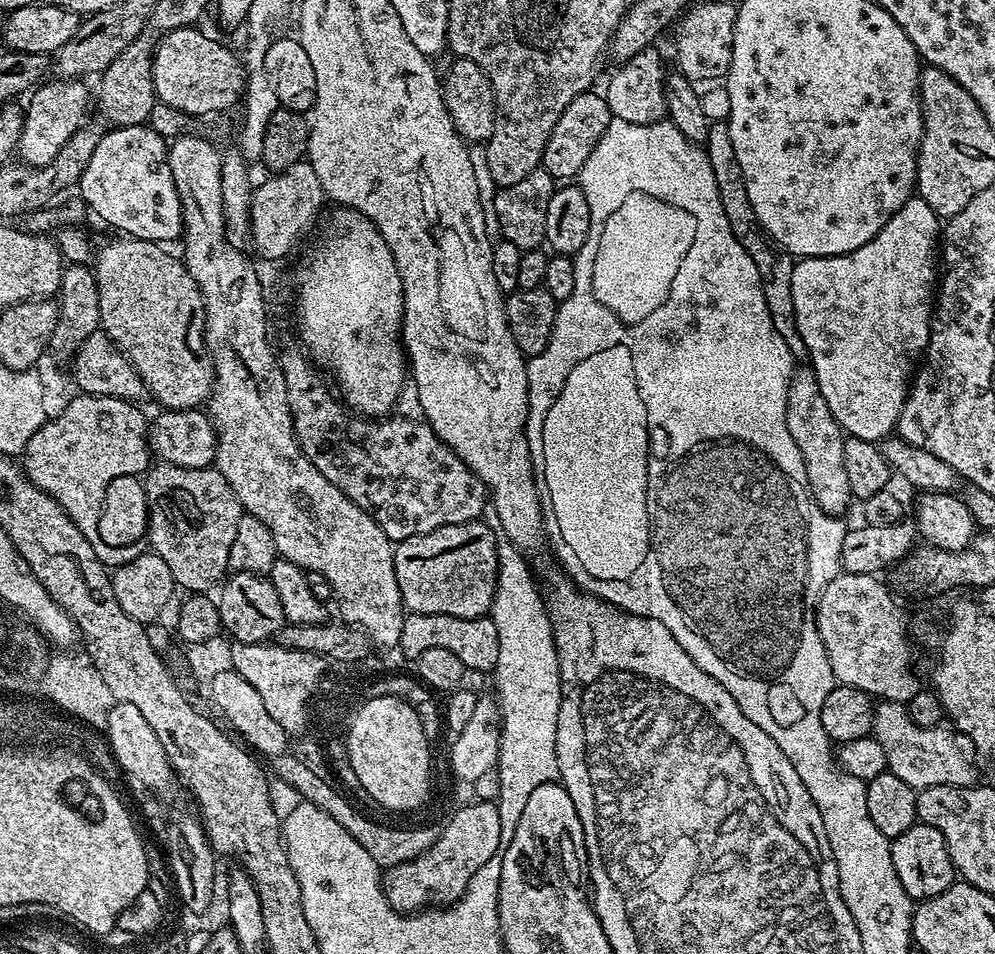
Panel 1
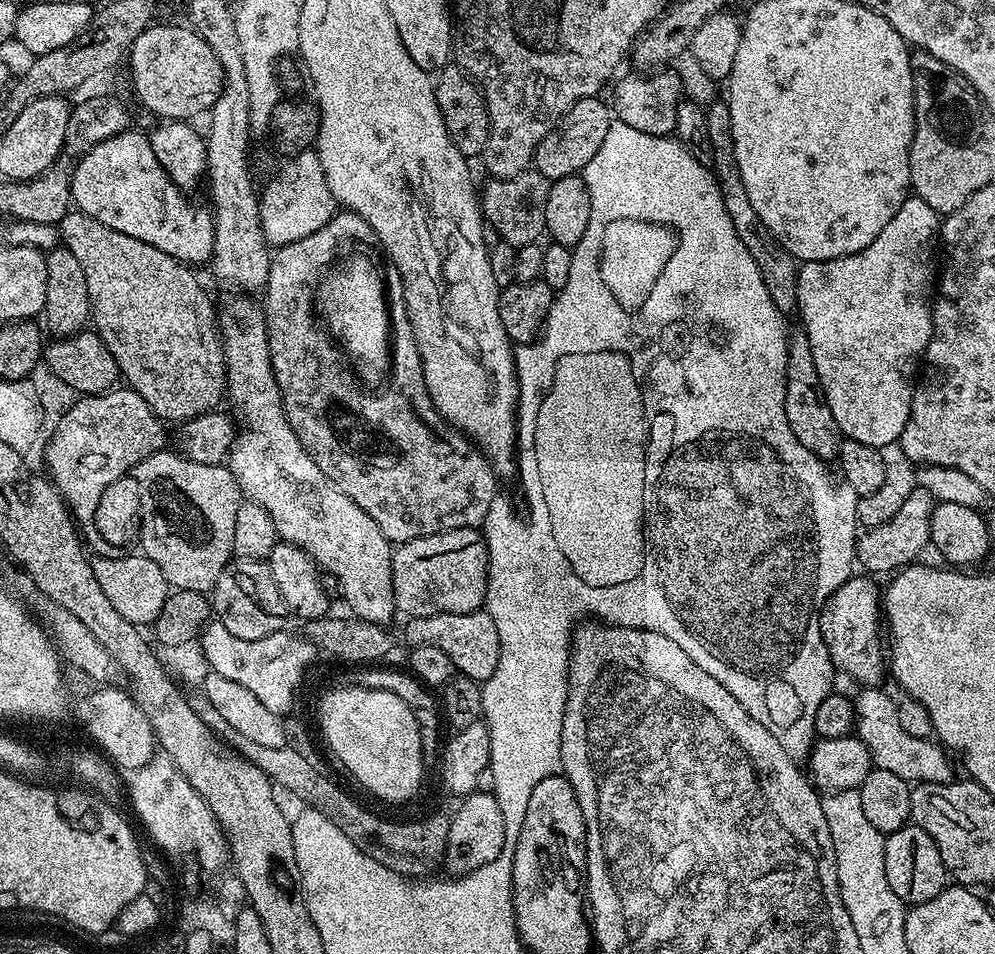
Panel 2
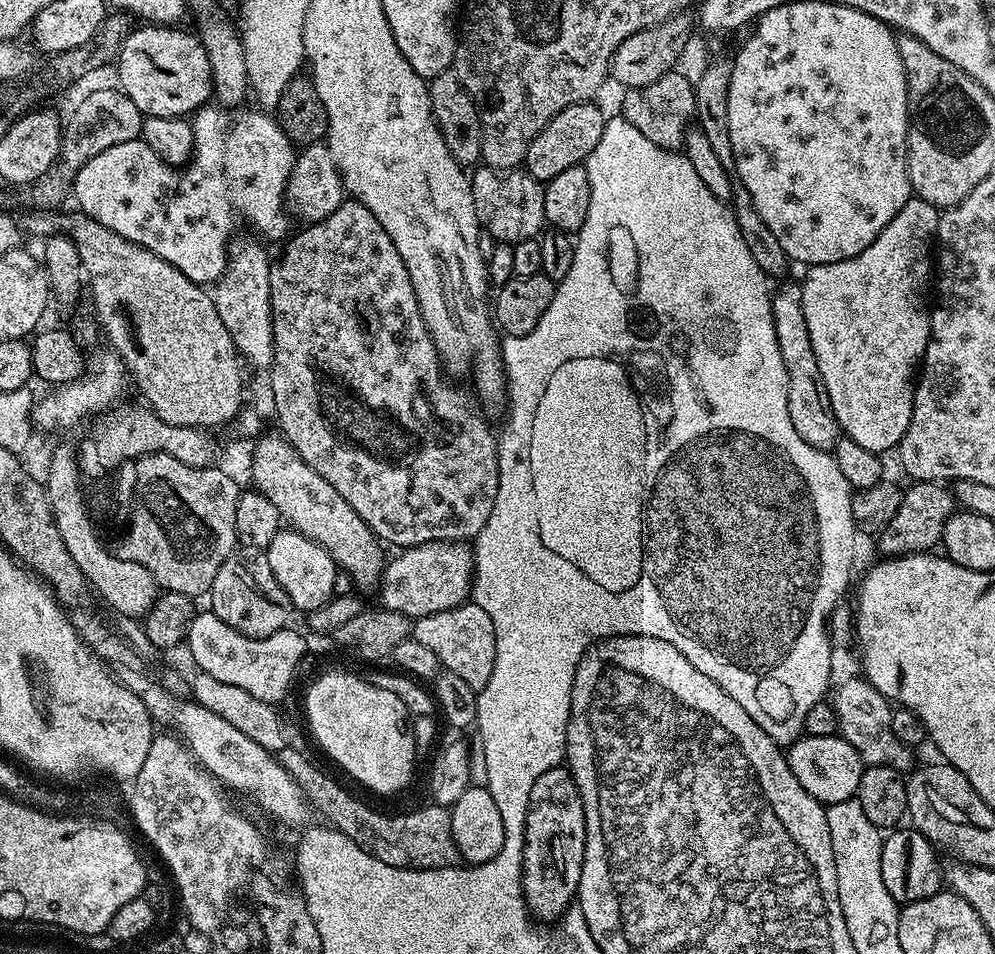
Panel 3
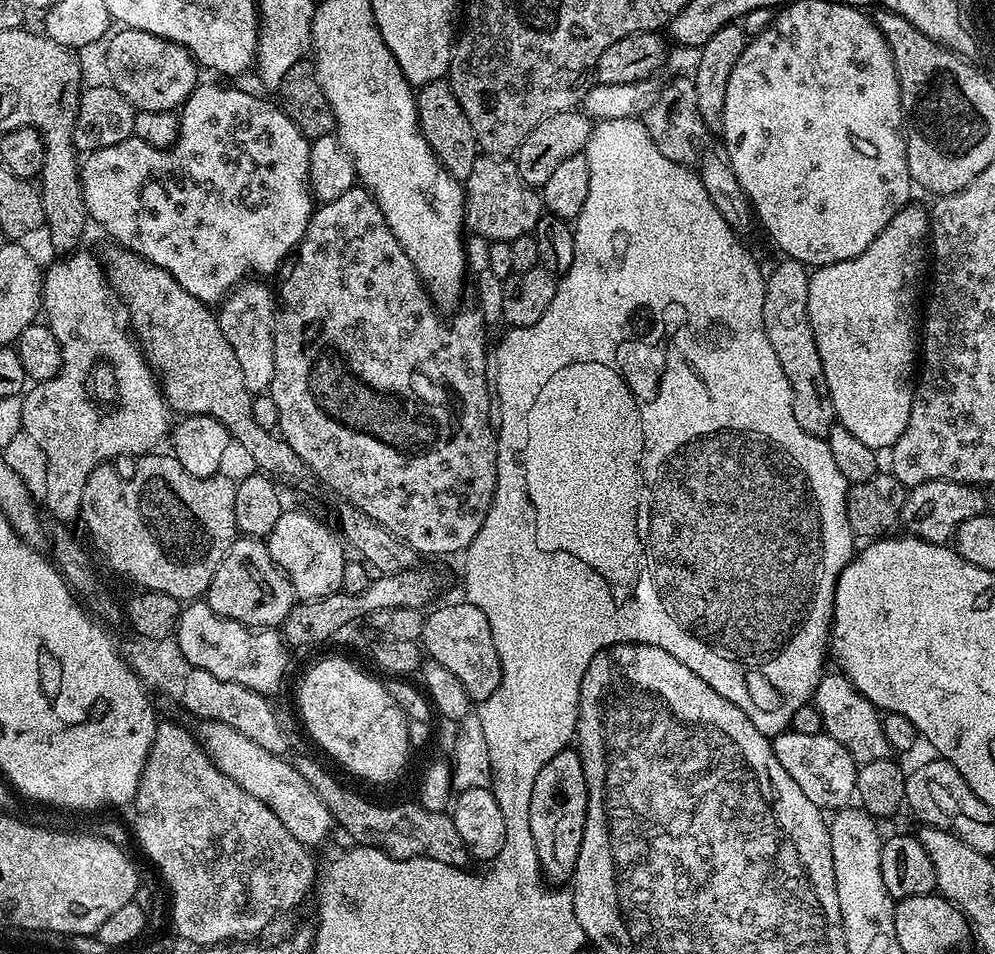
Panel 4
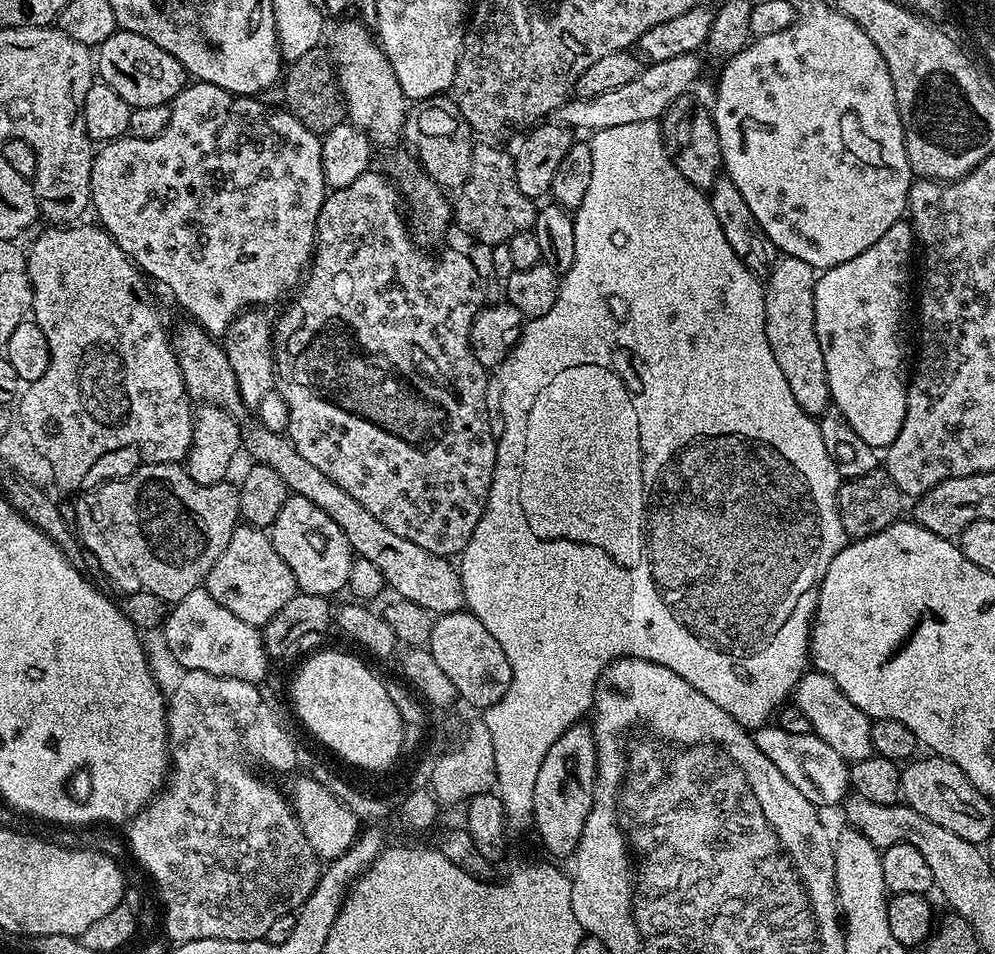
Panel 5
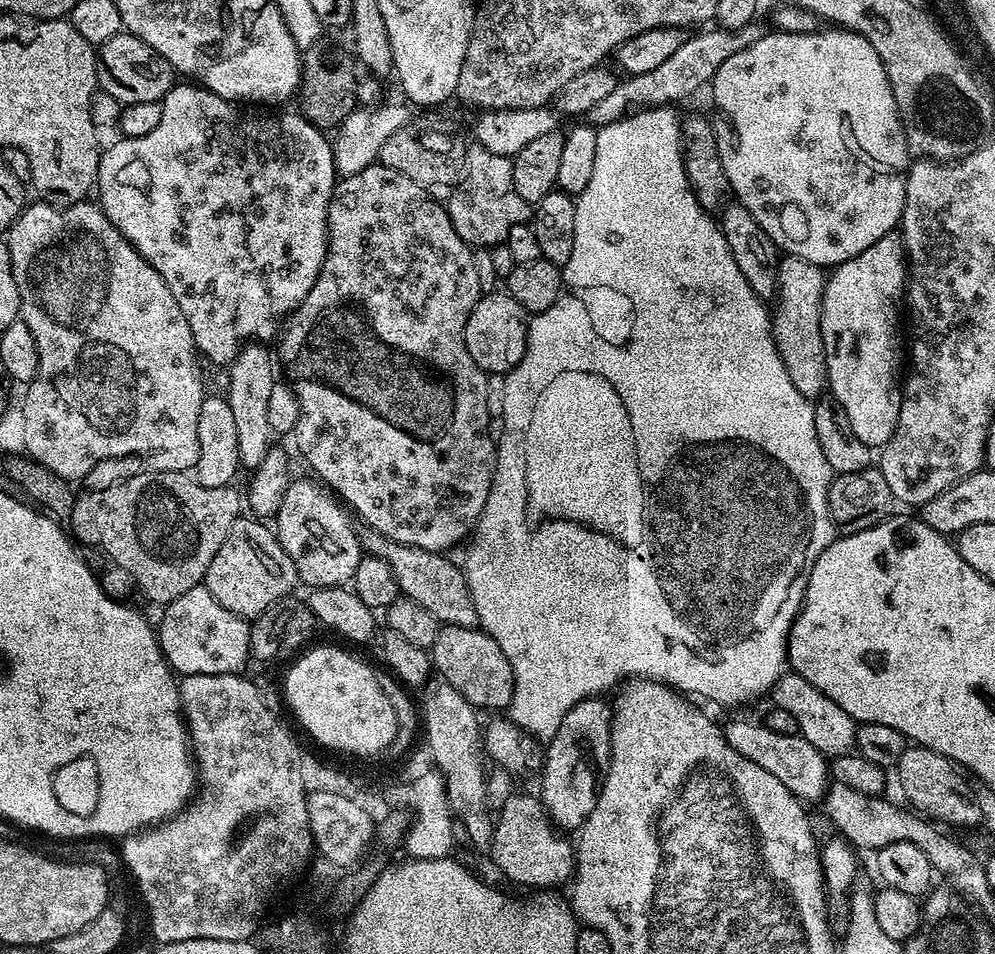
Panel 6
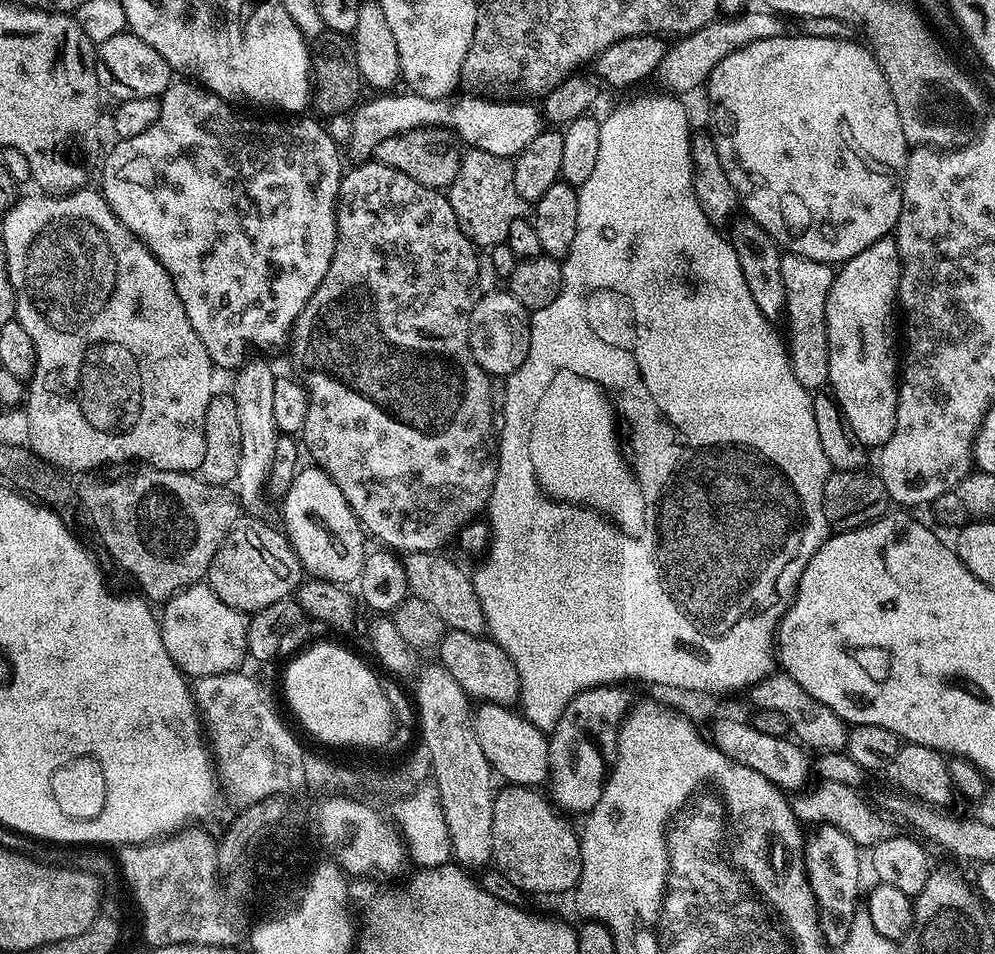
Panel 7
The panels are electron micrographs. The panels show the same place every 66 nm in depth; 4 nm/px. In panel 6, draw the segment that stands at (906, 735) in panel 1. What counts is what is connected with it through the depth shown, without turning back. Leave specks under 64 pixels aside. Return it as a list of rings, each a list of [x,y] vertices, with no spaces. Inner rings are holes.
[[[789,671],[780,677],[779,682],[772,687],[770,699],[775,707],[786,710],[794,717],[798,722],[800,735],[825,758],[846,756],[855,749],[858,721],[850,714],[846,714],[846,710],[842,710],[838,702],[831,700],[822,690],[810,686],[810,682],[806,682],[796,672]]]

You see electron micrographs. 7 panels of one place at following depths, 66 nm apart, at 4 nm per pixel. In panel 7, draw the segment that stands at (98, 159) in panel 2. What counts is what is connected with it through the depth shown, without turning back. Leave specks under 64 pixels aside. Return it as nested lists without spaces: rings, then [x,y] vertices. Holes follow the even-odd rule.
[[[173,82],[164,91],[160,117],[158,122],[154,122],[154,126],[150,126],[150,130],[145,130],[135,138],[115,141],[112,153],[109,156],[107,153],[102,160],[102,191],[110,210],[114,210],[120,221],[153,252],[158,262],[162,262],[162,266],[170,274],[178,290],[178,298],[182,298],[182,306],[186,306],[186,318],[190,318],[190,326],[194,326],[198,338],[202,338],[202,346],[206,346],[206,354],[210,354],[213,365],[217,369],[236,370],[249,359],[248,352],[254,351],[255,348],[264,352],[267,348],[280,348],[283,344],[285,347],[289,343],[296,319],[302,314],[306,302],[310,302],[314,290],[318,290],[322,278],[326,278],[326,270],[330,270],[330,262],[336,249],[336,199],[342,175],[340,152],[336,149],[331,134],[319,124],[319,119],[247,120],[246,117],[239,116],[236,113],[239,111],[221,96],[215,96],[207,88],[195,83],[184,83],[188,84]]]

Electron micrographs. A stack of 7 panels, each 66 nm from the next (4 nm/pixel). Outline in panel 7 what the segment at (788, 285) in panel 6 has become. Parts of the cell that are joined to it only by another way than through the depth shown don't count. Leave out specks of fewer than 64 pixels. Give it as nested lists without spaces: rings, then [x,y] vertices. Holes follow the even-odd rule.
[[[785,251],[782,255],[782,282],[786,286],[786,325],[792,334],[790,359],[794,378],[809,390],[820,390],[828,384],[830,374],[830,342],[826,328],[828,295],[836,281],[833,265],[823,264],[814,258]]]

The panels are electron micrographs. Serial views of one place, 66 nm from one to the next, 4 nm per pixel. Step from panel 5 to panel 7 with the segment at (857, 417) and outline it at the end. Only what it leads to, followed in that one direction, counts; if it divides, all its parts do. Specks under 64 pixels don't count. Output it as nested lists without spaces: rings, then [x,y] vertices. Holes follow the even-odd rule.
[[[885,238],[866,246],[862,254],[845,260],[836,272],[836,281],[828,295],[826,328],[830,342],[830,374],[828,384],[831,395],[836,397],[844,416],[850,422],[850,430],[858,434],[869,450],[879,449],[894,434],[896,407],[898,406],[898,297],[900,294],[900,259],[895,239]]]

